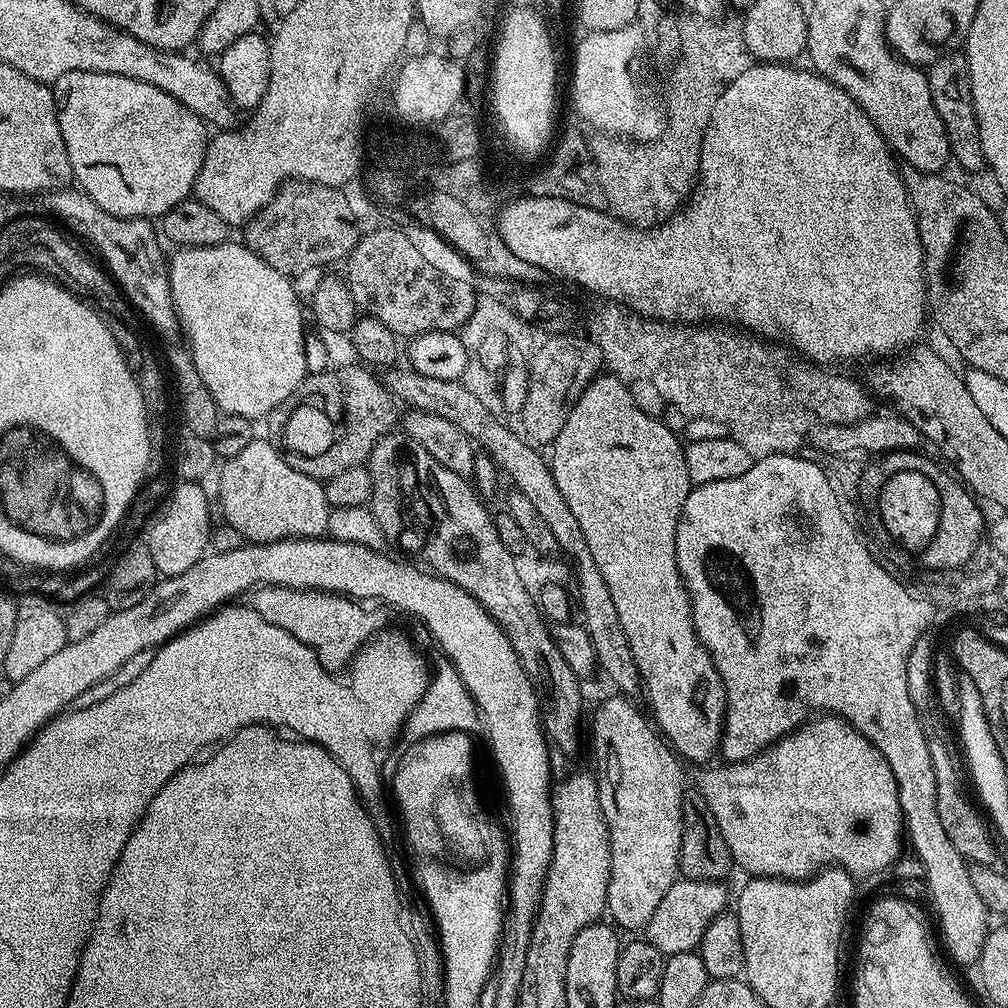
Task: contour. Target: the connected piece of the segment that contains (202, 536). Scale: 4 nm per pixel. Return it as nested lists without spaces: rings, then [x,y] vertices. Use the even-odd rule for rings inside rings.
[[[180,482],[175,485],[172,497],[164,504],[164,509],[156,516],[156,521],[148,528],[148,558],[152,560],[152,567],[160,571],[161,577],[167,578],[186,574],[190,566],[205,556],[209,551],[208,539],[212,537],[214,519],[208,509],[208,496],[201,485],[196,482]]]

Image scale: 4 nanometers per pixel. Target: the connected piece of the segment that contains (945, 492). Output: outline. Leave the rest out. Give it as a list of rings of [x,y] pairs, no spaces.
[[[934,460],[930,464],[924,464],[924,468],[928,468],[932,476],[936,476],[934,486],[940,495],[940,531],[934,534],[934,538],[928,544],[926,555],[923,557],[924,564],[932,574],[963,569],[967,565],[964,563],[975,554],[976,547],[980,544],[980,535],[983,532],[985,535],[986,520],[984,524],[984,516],[976,505],[977,497],[947,467],[944,469]]]

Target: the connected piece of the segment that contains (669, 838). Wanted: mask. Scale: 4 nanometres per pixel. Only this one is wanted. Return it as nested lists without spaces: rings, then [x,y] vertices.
[[[615,694],[609,700],[604,700],[596,708],[596,714],[592,720],[592,744],[596,747],[596,760],[600,763],[600,772],[598,771],[598,783],[600,785],[600,805],[604,811],[604,817],[608,823],[608,833],[610,834],[610,854],[612,861],[610,862],[610,886],[608,887],[608,906],[607,915],[610,917],[611,923],[617,929],[624,928],[640,928],[647,929],[650,918],[654,914],[654,910],[658,910],[658,906],[662,902],[662,898],[666,898],[666,890],[670,890],[670,886],[678,879],[680,871],[680,843],[682,842],[682,830],[684,823],[682,822],[682,805],[686,795],[686,787],[684,788],[684,772],[680,769],[682,760],[679,755],[666,743],[663,735],[654,727],[653,721],[649,719],[643,711],[639,712],[635,708],[631,699],[625,698],[623,695]]]

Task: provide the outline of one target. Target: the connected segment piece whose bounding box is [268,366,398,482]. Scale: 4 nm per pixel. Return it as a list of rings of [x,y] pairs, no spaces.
[[[356,367],[360,368],[348,368],[345,372],[336,373],[332,373],[332,370],[325,370],[321,373],[315,373],[314,375],[305,377],[305,380],[299,384],[294,394],[284,400],[283,403],[269,415],[268,422],[270,422],[271,430],[279,433],[283,429],[283,423],[287,421],[295,407],[311,401],[312,396],[310,395],[314,393],[330,394],[333,390],[340,392],[340,400],[344,403],[344,426],[342,422],[342,431],[336,437],[336,444],[332,445],[330,450],[327,450],[326,454],[310,457],[306,460],[308,476],[315,480],[327,482],[330,478],[334,478],[334,474],[342,474],[342,470],[361,467],[361,465],[367,461],[368,457],[372,455],[376,443],[383,439],[384,436],[389,435],[389,433],[395,429],[392,427],[398,424],[398,418],[396,422],[396,406],[398,406],[398,400],[386,387],[385,381],[381,378],[379,380],[379,378],[376,377],[379,375],[377,375],[375,371],[369,370],[367,367]]]

